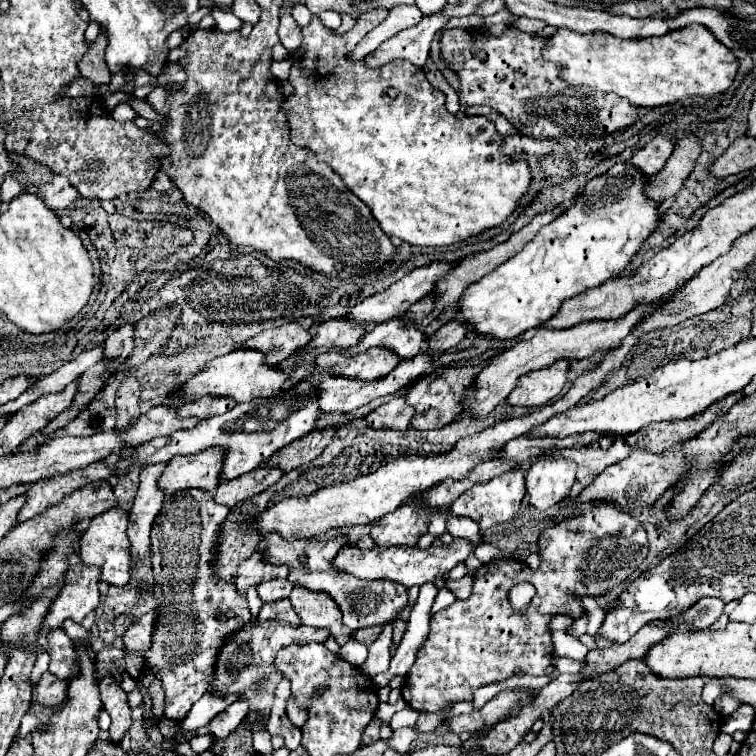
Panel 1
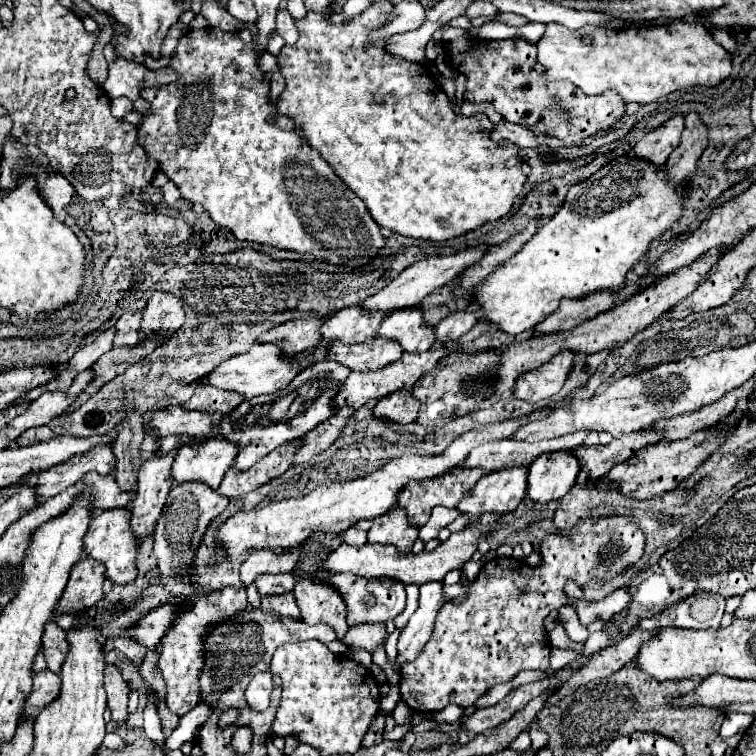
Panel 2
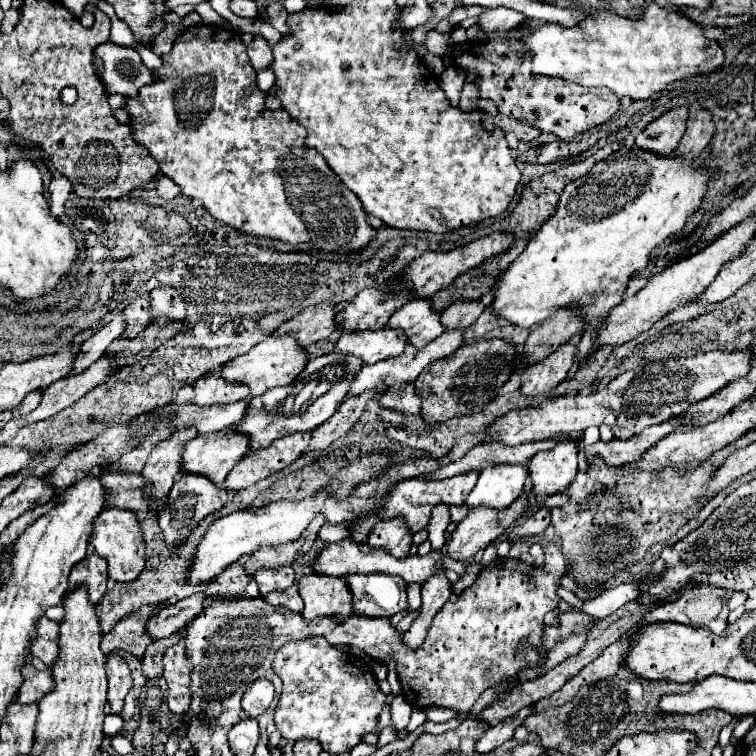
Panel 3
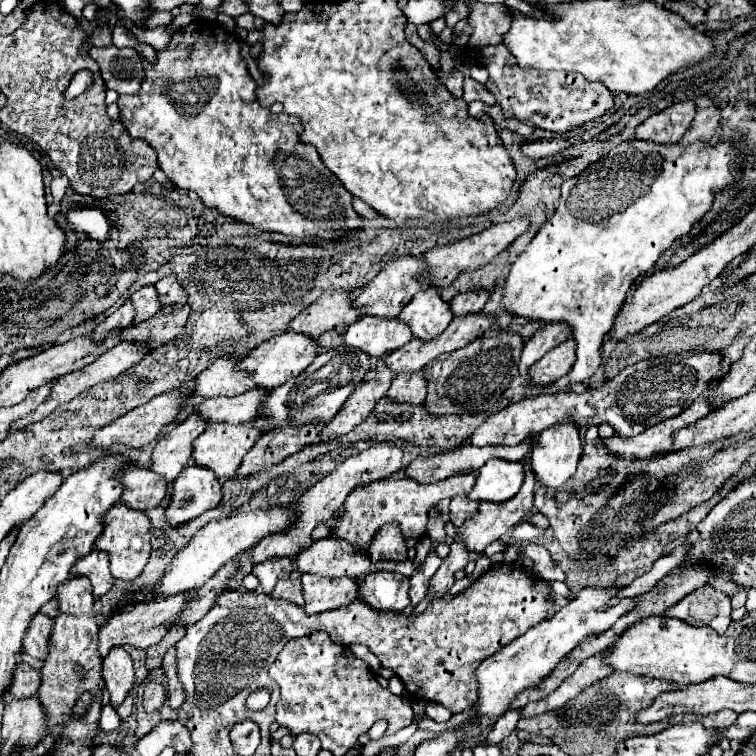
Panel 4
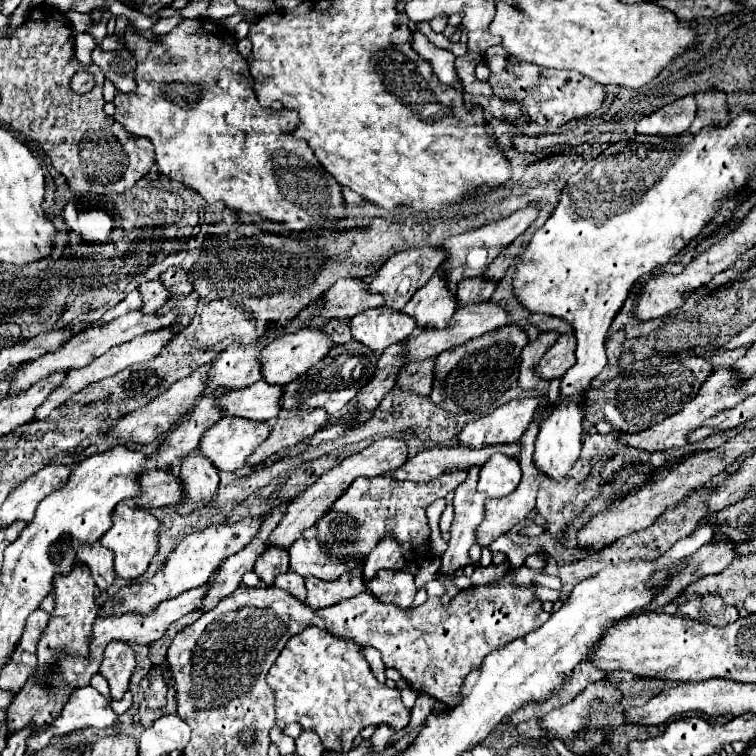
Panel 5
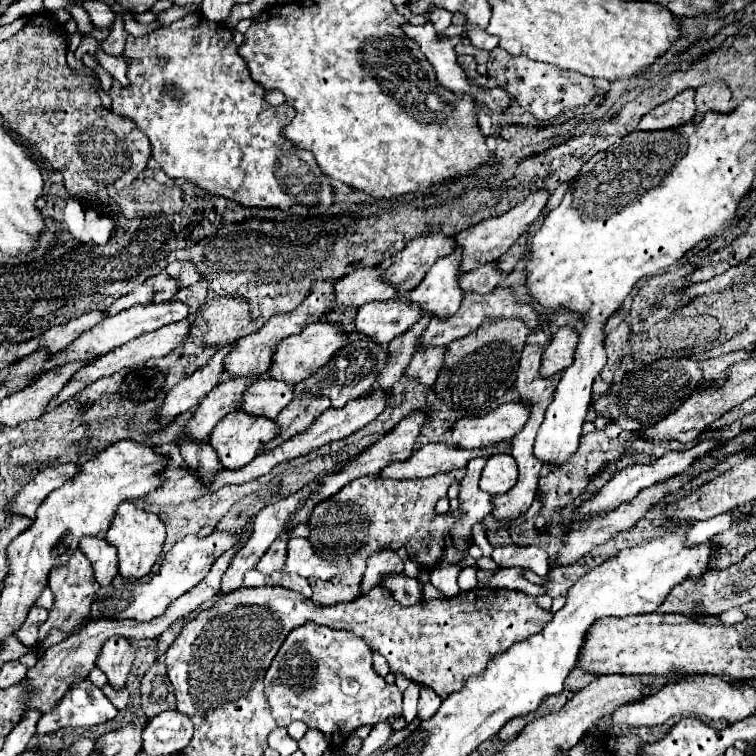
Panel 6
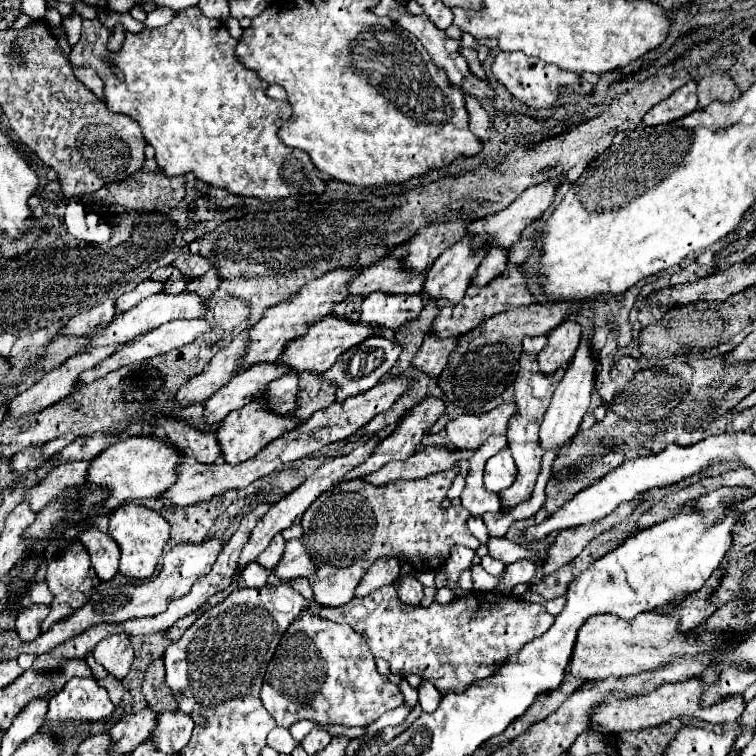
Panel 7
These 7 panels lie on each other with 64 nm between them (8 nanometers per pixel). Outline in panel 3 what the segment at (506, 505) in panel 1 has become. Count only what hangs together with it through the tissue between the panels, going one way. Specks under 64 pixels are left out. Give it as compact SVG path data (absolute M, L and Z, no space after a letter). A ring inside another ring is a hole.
M498 464L480 470L478 484L466 498L466 504L476 506L492 506L492 508L506 508L510 506L524 490L528 476L526 466L514 464Z

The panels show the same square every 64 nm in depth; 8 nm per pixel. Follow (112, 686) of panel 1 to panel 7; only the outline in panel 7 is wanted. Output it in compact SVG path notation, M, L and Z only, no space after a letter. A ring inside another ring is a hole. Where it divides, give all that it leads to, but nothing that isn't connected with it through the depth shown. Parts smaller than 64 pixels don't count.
M118 632L100 640L100 644L96 644L94 648L94 658L98 664L106 668L108 674L122 680L128 674L130 664L134 660L130 638L124 632Z

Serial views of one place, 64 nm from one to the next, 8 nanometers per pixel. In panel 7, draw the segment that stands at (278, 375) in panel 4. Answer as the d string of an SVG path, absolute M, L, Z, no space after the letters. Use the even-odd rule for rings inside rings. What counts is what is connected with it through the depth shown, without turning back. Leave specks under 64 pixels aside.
M330 314L330 316L322 318L322 322L312 324L310 330L306 332L306 336L300 336L300 338L288 342L284 348L284 354L280 356L280 362L286 366L292 366L296 372L302 372L302 370L326 372L328 368L332 368L332 364L338 360L340 354L344 354L348 348L364 342L368 336L374 336L374 334L376 332L372 332L372 328L368 328L360 322L352 322L352 320Z

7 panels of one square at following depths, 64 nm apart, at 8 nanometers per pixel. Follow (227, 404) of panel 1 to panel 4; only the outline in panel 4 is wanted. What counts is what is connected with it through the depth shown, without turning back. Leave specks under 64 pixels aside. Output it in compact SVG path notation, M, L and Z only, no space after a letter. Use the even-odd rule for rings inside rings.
M220 356L220 360L214 360L204 372L198 376L196 394L200 396L236 396L254 386L252 376L248 372L236 372L236 364L240 364L240 358L234 356Z

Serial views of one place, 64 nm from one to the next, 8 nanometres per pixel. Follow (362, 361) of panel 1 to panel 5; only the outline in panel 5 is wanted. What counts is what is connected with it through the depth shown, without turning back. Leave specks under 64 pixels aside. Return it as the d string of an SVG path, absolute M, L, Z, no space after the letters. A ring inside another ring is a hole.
M368 308L352 318L350 328L354 340L380 352L390 344L408 338L416 328L416 320L404 316L404 312L392 312L392 308Z

